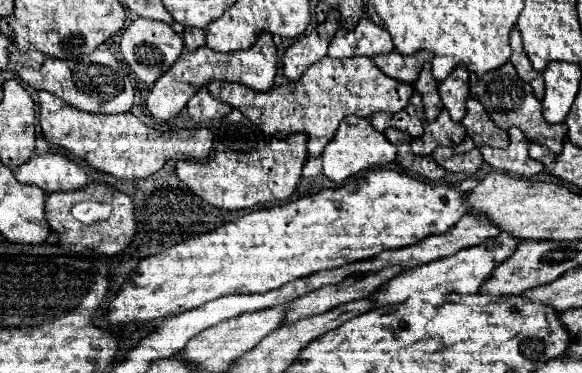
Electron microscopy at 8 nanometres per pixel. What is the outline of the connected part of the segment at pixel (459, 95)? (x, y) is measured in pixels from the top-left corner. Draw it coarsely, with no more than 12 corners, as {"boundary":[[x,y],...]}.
{"boundary":[[457,67],[439,83],[451,119],[465,117],[469,71]]}

